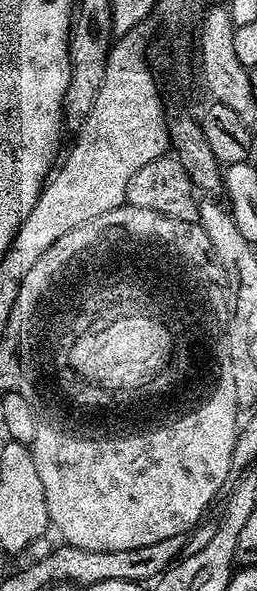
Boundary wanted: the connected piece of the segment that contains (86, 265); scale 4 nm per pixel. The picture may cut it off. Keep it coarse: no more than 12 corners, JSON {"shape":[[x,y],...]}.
{"shape":[[104,220],[35,257],[18,391],[75,548],[233,475],[224,352]]}

